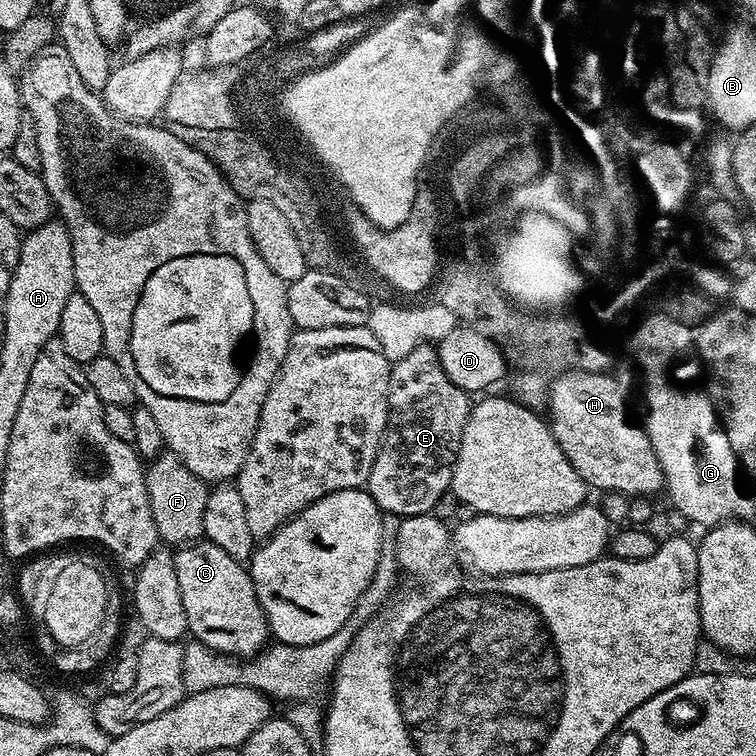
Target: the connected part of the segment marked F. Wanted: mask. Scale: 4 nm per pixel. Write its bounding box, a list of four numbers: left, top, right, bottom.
[144,454,209,546]

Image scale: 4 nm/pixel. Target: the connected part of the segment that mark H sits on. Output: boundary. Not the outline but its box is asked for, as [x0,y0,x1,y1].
[546,370,664,498]

